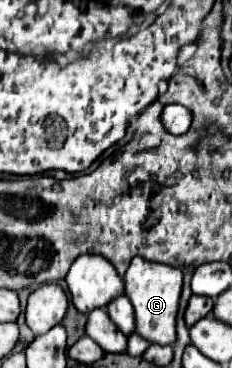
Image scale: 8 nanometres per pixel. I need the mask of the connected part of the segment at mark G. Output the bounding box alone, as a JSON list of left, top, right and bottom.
[123,256,183,346]

